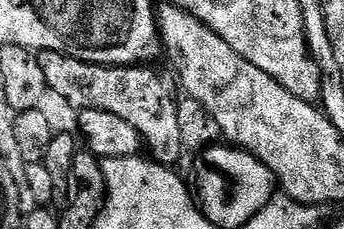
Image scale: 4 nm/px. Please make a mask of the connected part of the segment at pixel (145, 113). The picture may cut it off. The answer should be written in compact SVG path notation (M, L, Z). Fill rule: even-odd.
M62 57L60 60L47 60L41 62L43 68L43 76L45 77L45 85L50 90L60 90L64 100L69 101L72 106L76 107L78 111L83 110L102 110L103 112L109 112L114 116L119 116L120 119L125 120L127 124L131 124L135 128L136 132L141 137L142 143L149 148L152 161L158 162L160 166L167 166L170 168L176 167L177 161L183 157L183 151L181 148L181 141L179 140L179 112L177 111L177 103L179 101L178 95L173 95L173 86L164 78L161 74L156 74L155 71L149 70L153 68L146 68L144 65L139 66L96 66L90 62L74 62L72 58Z

